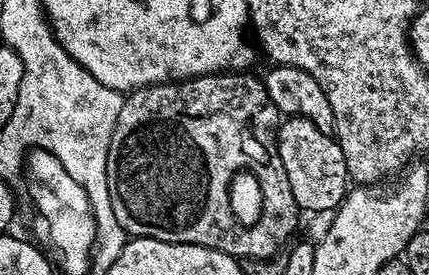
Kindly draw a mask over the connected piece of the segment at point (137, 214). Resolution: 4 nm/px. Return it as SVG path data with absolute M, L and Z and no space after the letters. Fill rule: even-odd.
M223 72L221 74L205 74L199 78L188 78L180 82L168 82L156 86L144 86L125 95L120 116L116 116L116 128L112 132L112 140L108 148L108 196L112 200L112 212L116 212L116 220L125 228L127 235L136 238L151 238L161 242L179 242L180 244L192 244L219 250L230 254L236 259L244 258L272 258L279 253L278 250L294 234L298 226L300 211L296 200L292 196L292 184L288 184L288 172L284 172L284 164L280 164L278 155L278 128L280 115L276 104L266 91L266 83L261 77L253 78L250 72ZM246 176L258 176L264 192L268 194L268 212L264 214L262 222L254 230L242 230L234 224L228 204L226 204L226 190L234 188L240 178Z

